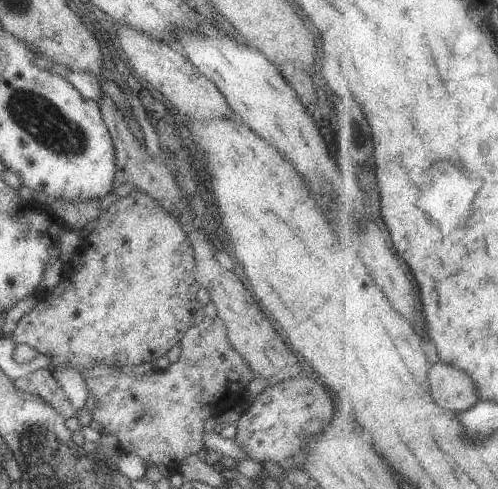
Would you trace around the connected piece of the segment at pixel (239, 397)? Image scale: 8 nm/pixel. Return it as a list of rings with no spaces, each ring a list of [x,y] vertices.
[[[204,316],[203,320],[191,326],[187,329],[187,332],[183,334],[181,340],[178,342],[178,347],[180,350],[177,360],[169,364],[166,369],[153,369],[142,375],[134,375],[132,373],[125,374],[121,372],[119,367],[114,366],[89,366],[85,368],[83,372],[80,372],[83,382],[88,390],[88,394],[95,396],[94,398],[94,410],[91,411],[91,419],[95,420],[98,424],[101,424],[101,428],[106,435],[112,435],[117,442],[117,447],[119,451],[125,453],[135,454],[143,460],[147,466],[155,466],[157,464],[163,464],[171,472],[179,472],[180,464],[183,462],[184,458],[192,454],[197,454],[199,450],[204,446],[203,444],[203,424],[208,418],[218,418],[223,411],[230,409],[232,407],[238,407],[239,402],[243,401],[246,397],[245,386],[249,381],[255,376],[252,370],[247,366],[247,363],[233,350],[233,347],[229,344],[225,332],[225,324],[223,320],[219,317],[209,318]]]

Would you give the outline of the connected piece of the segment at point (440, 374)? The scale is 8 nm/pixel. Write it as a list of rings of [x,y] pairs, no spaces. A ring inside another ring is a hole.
[[[437,362],[429,370],[429,382],[437,404],[450,411],[465,412],[481,402],[476,381],[461,368]]]

